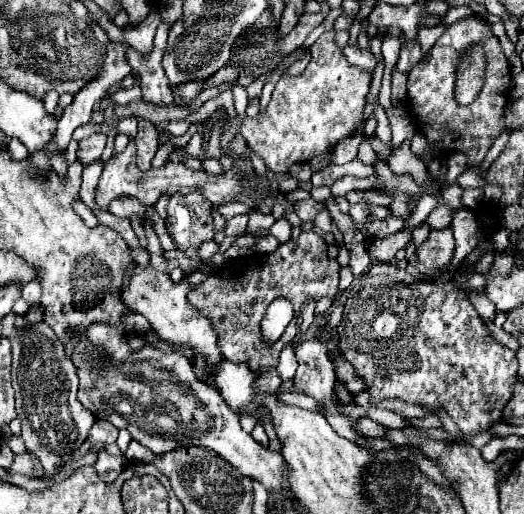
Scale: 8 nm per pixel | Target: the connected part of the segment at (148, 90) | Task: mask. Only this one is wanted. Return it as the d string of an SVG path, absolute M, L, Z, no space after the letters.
M161 22L155 33L153 49L149 53L139 53L137 49L127 51L129 65L135 73L141 77L141 89L143 89L143 99L147 103L155 105L171 105L173 95L171 95L171 85L165 77L165 71L161 67L161 59L167 46L167 38L171 26Z

